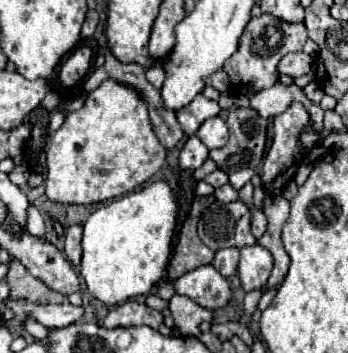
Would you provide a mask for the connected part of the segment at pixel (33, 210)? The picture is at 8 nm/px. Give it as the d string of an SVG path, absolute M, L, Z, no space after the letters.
M30 204L30 208L28 208L26 228L28 228L28 230L30 230L30 234L34 234L34 236L44 236L44 220L42 220L42 216L40 216L38 208L36 208L36 206L32 206L32 204Z

